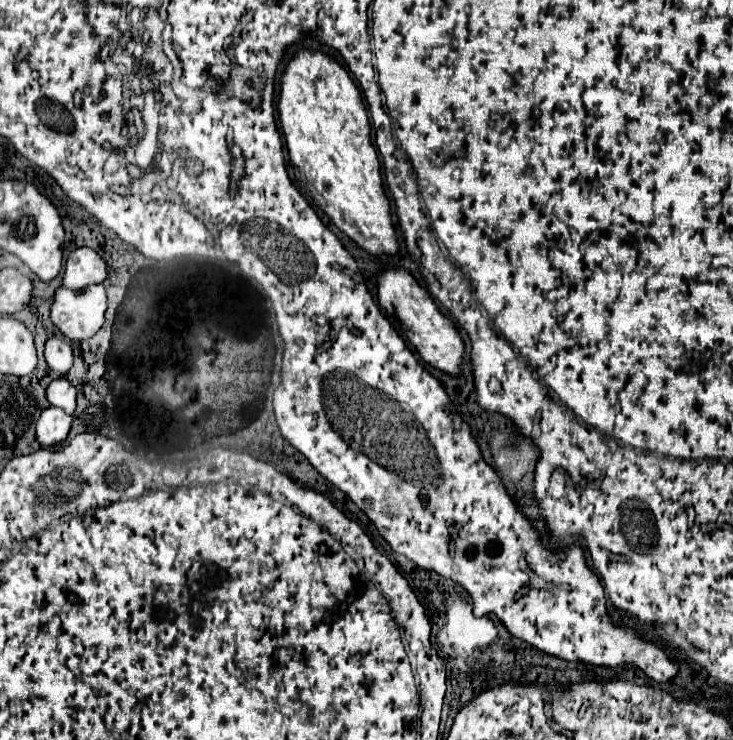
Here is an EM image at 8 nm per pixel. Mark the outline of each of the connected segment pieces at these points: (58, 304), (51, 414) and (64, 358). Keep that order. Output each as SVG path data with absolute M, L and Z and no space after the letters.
M94 284L88 290L74 292L60 286L50 306L52 324L74 342L94 336L104 324L106 292L102 284Z
M50 406L38 418L38 424L36 424L38 442L44 448L56 446L56 444L66 440L68 432L70 432L70 426L72 426L72 416L62 412L62 408Z
M48 338L44 358L46 358L46 364L50 366L50 370L64 376L72 366L72 348L68 342L64 342L60 338Z

